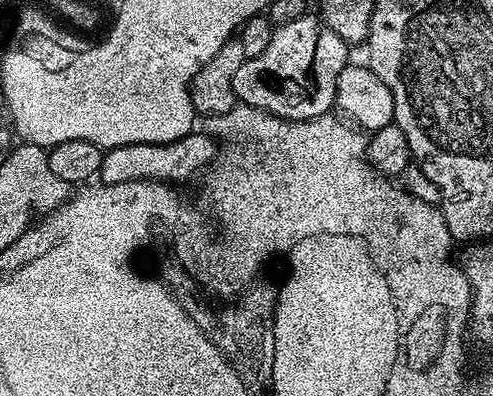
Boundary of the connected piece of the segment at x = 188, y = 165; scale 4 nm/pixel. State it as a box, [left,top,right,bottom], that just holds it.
[99,133,215,185]

